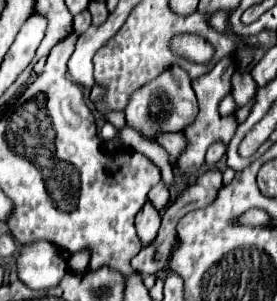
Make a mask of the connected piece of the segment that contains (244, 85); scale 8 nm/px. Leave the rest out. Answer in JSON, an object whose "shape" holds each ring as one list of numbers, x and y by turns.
{"shape":[[250,73,232,75,232,97,234,97,236,109,242,109,246,103,250,103,254,93,256,93,256,83]]}

